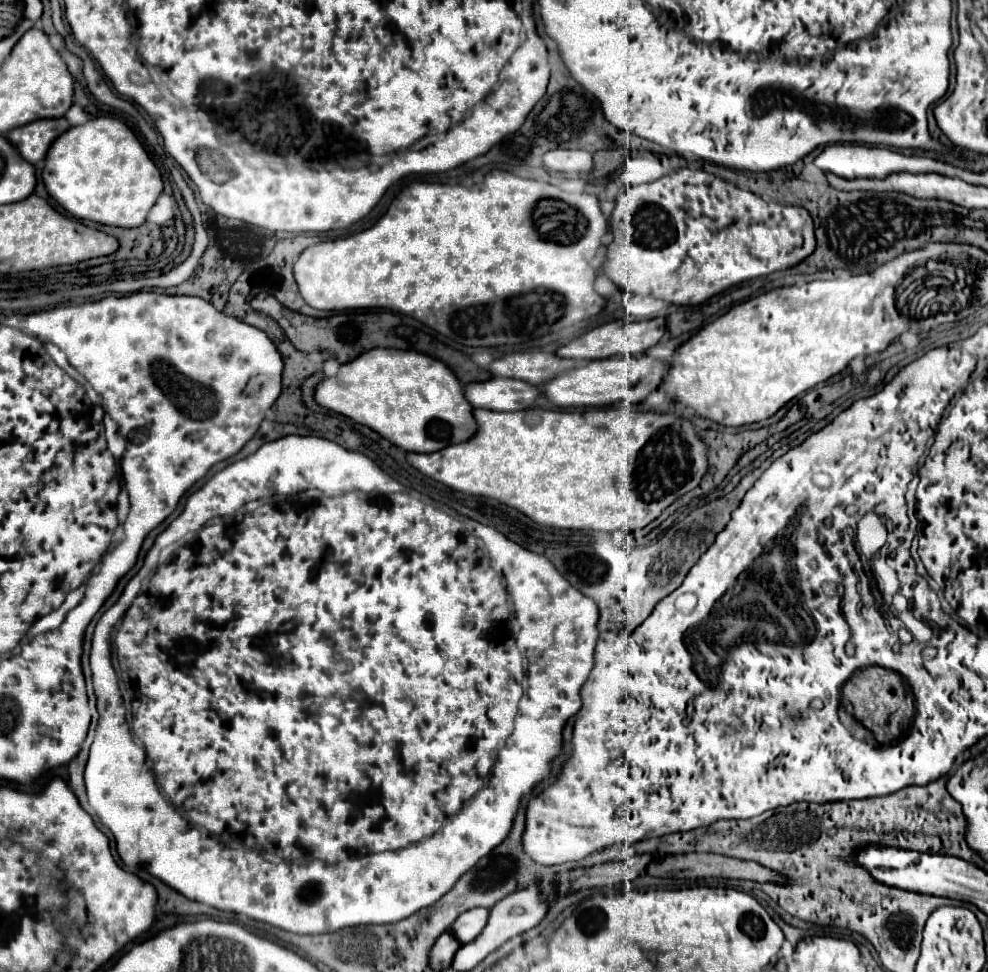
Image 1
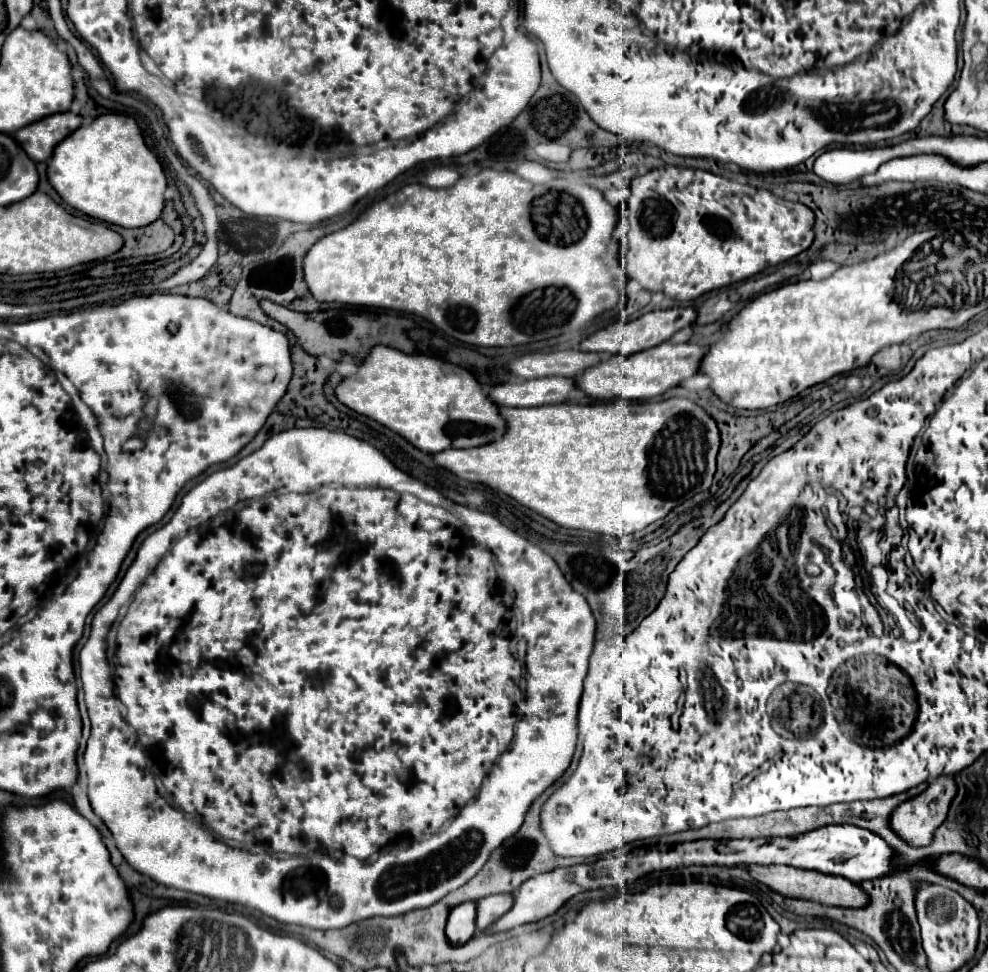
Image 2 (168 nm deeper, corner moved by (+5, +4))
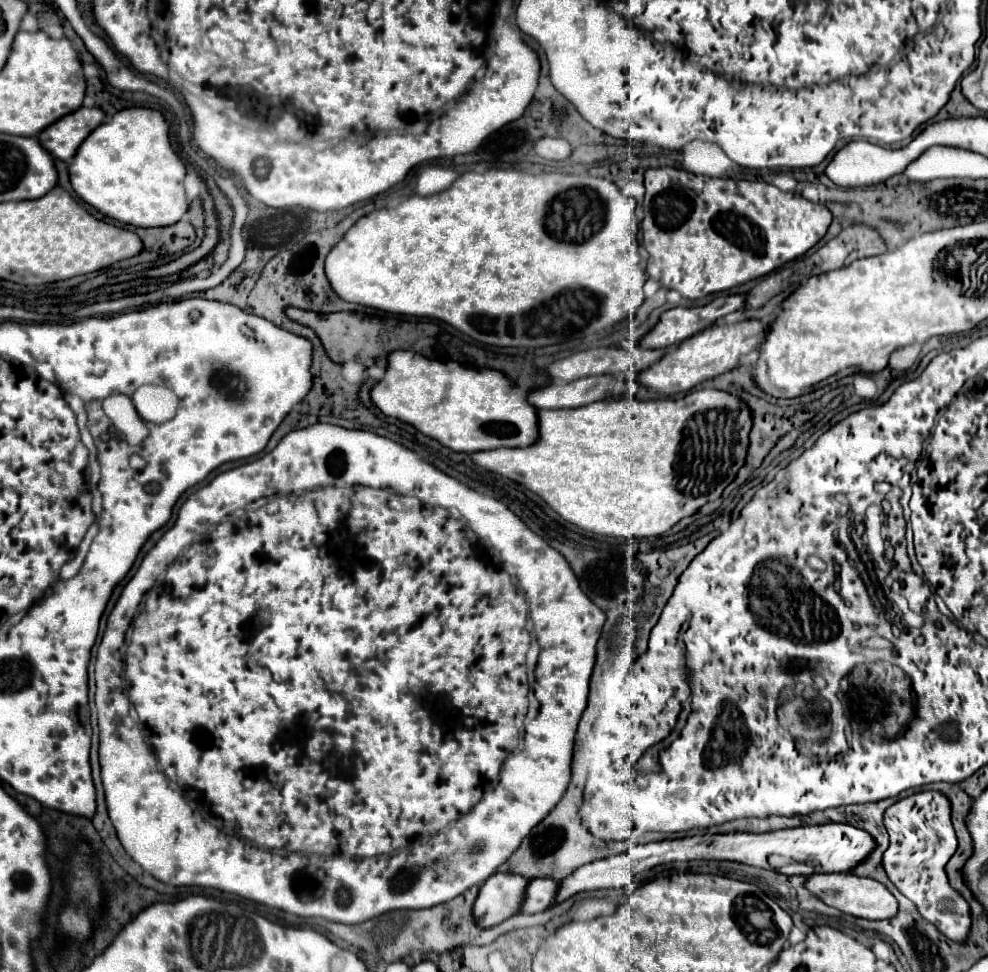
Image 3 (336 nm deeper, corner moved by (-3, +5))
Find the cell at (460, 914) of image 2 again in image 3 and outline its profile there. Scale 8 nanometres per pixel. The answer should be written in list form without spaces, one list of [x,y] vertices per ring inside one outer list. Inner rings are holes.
[[[492,874],[480,886],[480,894],[472,908],[476,924],[480,928],[492,928],[516,914],[516,908],[520,908],[520,900],[524,898],[524,884],[528,884],[528,880],[522,876]]]

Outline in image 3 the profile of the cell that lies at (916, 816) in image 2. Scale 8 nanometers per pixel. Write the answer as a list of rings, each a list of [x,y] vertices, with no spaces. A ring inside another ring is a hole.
[[[936,790],[918,792],[892,804],[884,812],[884,824],[890,834],[890,848],[884,854],[884,870],[894,886],[916,904],[918,912],[928,922],[932,922],[948,940],[962,944],[970,936],[972,914],[964,896],[948,884],[944,870],[958,847],[950,812],[950,800]]]

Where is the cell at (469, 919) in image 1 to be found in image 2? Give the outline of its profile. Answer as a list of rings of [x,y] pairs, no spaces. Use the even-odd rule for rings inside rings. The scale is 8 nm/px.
[[[498,893],[498,895],[480,899],[478,901],[478,917],[476,917],[478,931],[488,929],[494,921],[498,921],[504,913],[508,913],[508,909],[512,909],[512,901],[514,901],[512,893]]]

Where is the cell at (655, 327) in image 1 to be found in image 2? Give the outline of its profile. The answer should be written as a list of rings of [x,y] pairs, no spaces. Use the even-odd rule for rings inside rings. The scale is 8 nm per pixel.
[[[692,305],[692,307],[672,307],[672,309],[664,309],[664,311],[652,311],[652,313],[642,315],[636,321],[616,323],[616,325],[610,325],[606,329],[596,331],[592,337],[584,339],[578,349],[580,351],[612,353],[612,355],[632,355],[632,353],[638,353],[638,351],[644,351],[644,349],[650,349],[650,347],[656,347],[656,345],[668,341],[676,331],[680,331],[682,327],[692,325],[696,321],[696,315],[698,315],[696,305]]]

